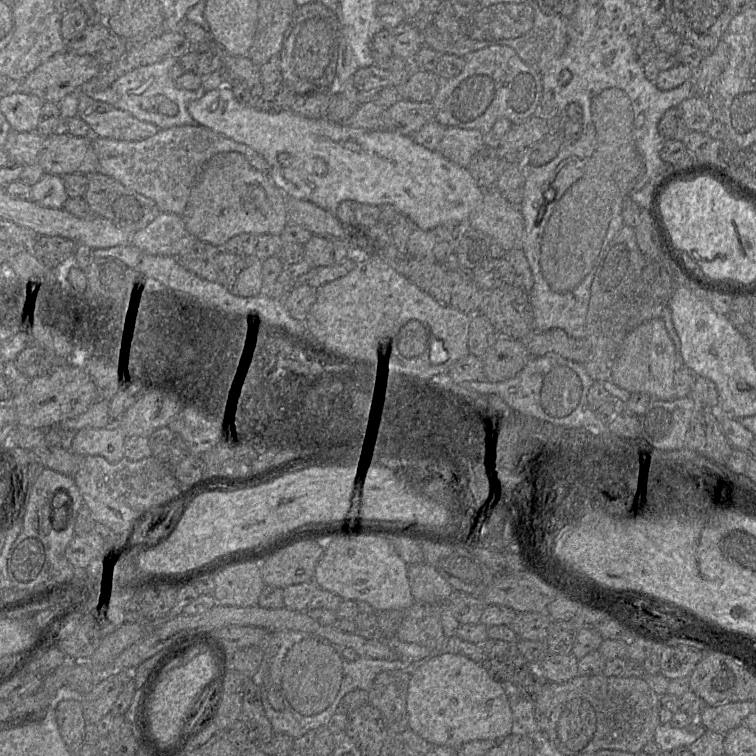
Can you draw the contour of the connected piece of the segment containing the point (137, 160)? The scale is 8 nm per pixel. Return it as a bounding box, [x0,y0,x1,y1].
[92,126,268,215]

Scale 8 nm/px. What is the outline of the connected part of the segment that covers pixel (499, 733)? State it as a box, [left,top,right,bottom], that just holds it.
[407,651,516,748]

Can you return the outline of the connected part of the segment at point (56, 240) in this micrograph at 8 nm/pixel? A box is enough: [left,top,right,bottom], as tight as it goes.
[30,236,78,268]

